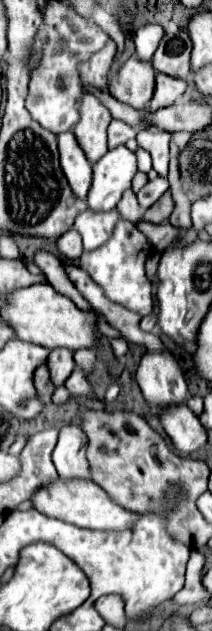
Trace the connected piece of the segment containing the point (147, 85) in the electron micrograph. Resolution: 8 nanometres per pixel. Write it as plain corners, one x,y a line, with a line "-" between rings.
130,58
114,78
110,78
110,94
132,106
132,108
146,108
152,94
154,94
154,76
156,70
150,62
142,62
138,58

